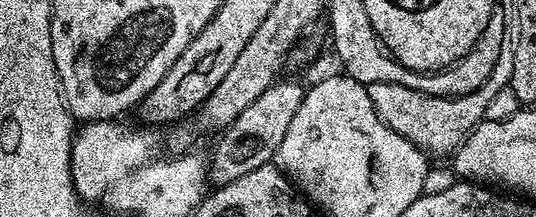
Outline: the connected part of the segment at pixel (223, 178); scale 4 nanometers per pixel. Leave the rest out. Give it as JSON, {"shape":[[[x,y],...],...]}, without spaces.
{"shape":[[[281,79],[274,82],[228,128],[219,133],[220,141],[210,156],[210,180],[219,186],[234,182],[234,178],[242,178],[242,174],[250,174],[250,170],[258,170],[258,166],[275,161],[278,146],[282,146],[282,138],[286,138],[286,130],[290,127],[290,118],[298,114],[298,106],[302,106],[305,85],[295,84],[292,80]]]}

